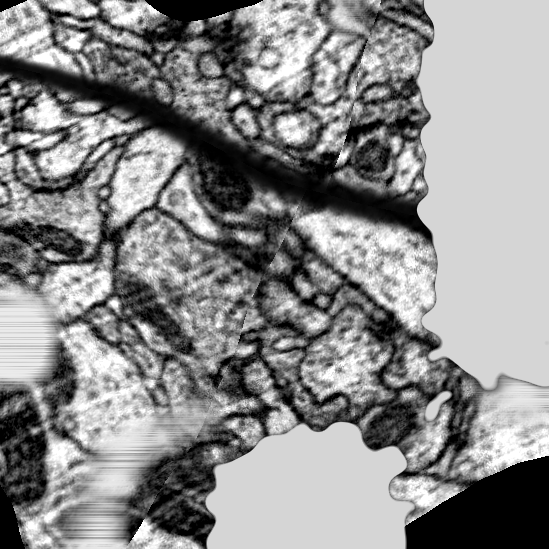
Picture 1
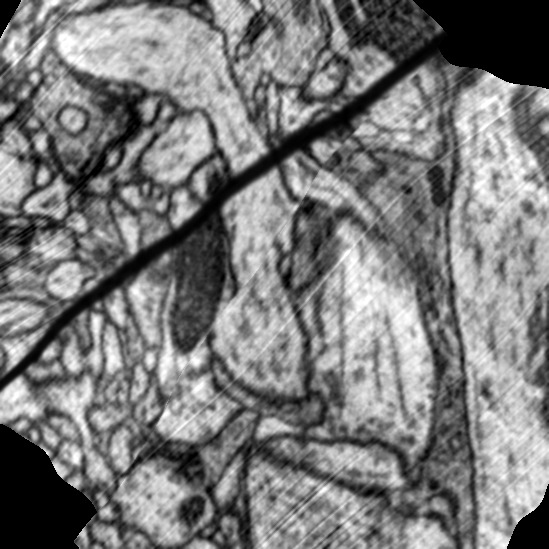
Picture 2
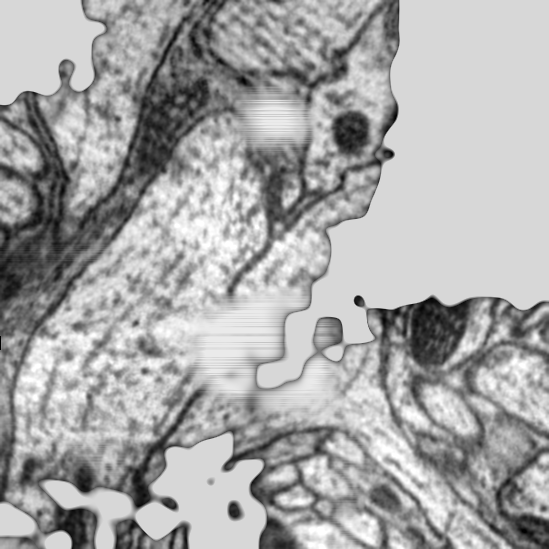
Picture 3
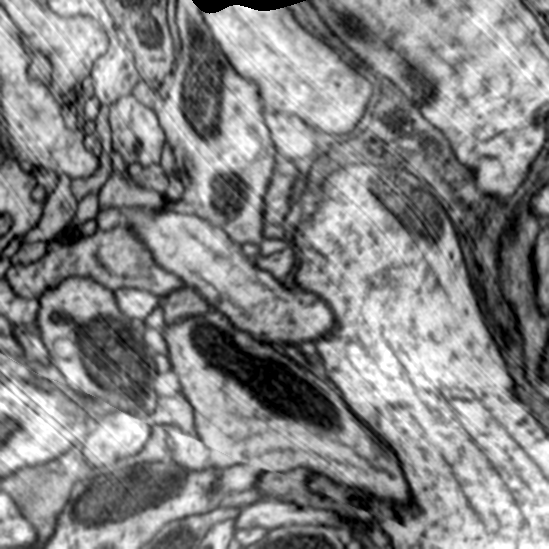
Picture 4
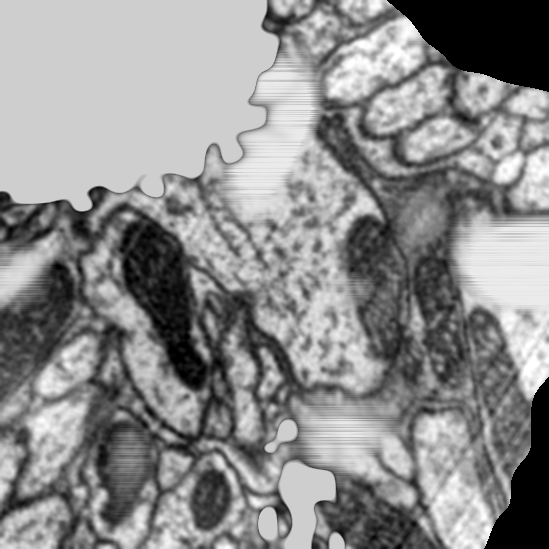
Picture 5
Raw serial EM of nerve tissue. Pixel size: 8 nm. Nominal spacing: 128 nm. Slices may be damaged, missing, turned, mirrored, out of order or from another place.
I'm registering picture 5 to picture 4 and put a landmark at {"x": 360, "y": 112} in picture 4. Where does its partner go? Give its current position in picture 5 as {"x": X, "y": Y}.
{"x": 439, "y": 388}

